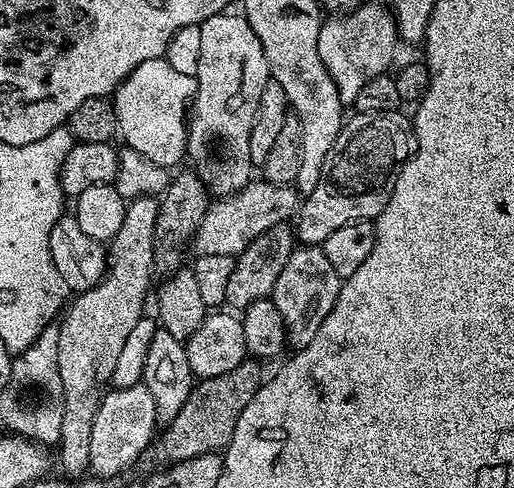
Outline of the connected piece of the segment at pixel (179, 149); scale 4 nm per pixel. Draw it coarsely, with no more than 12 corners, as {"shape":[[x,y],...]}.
{"shape":[[144,60],[112,95],[122,142],[174,168],[198,80]]}

